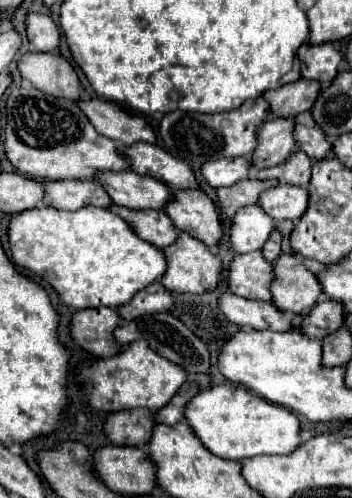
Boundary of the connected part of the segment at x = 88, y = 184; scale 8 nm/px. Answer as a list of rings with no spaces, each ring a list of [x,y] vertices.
[[[57,180],[43,182],[45,186],[45,204],[63,210],[79,210],[83,206],[107,208],[111,198],[107,192],[93,180]]]

